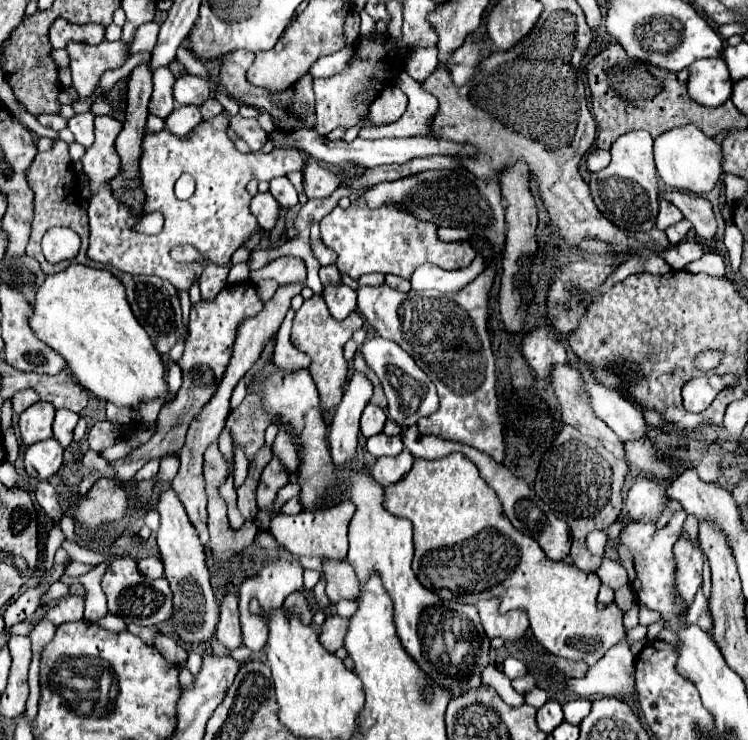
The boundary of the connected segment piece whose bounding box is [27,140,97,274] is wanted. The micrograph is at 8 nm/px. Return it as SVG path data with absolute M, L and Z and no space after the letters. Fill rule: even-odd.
M59 140L53 144L53 148L49 152L37 152L31 168L27 170L27 182L35 192L35 218L33 218L33 226L31 226L31 238L27 244L27 256L39 260L41 268L45 274L55 274L65 270L71 264L85 264L85 266L97 266L95 262L91 262L85 254L85 228L87 228L87 210L81 206L81 197L77 186L76 172L71 164L71 156L69 156L69 144ZM53 226L67 226L71 230L75 230L81 236L81 250L79 254L71 260L71 262L59 262L59 264L49 264L41 252L41 238L43 234L53 228Z

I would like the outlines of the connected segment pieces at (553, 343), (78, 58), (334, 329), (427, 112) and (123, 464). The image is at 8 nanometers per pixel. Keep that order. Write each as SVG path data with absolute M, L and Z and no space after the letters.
M539 326L535 332L525 334L521 340L521 350L535 374L547 382L549 370L553 370L555 364L569 364L565 344L545 326Z
M71 42L67 46L67 52L71 56L73 88L77 90L79 98L93 94L103 72L123 66L123 60L117 64L111 64L111 60L127 58L123 52L123 42L101 42L97 46Z
M317 294L313 298L305 300L303 306L295 314L293 330L291 330L291 342L297 350L305 352L311 358L311 364L307 370L309 370L309 374L311 374L311 378L319 390L323 412L329 412L331 408L335 408L343 398L343 388L345 388L347 376L349 376L349 364L343 358L343 346L353 336L353 332L359 330L361 326L363 326L363 318L359 312L353 312L343 322L335 320L327 310L325 300Z
M406 70L397 73L395 85L408 97L407 112L393 124L377 128L361 128L359 136L367 140L375 138L393 138L393 136L427 136L431 134L431 122L439 110L439 102L433 94L415 81Z
M251 280L225 286L213 300L199 300L197 304L191 306L189 336L185 340L185 354L179 360L179 366L183 370L183 384L181 384L175 400L161 408L157 422L155 422L155 434L151 436L151 440L147 444L139 446L127 458L111 462L119 480L127 482L129 478L133 478L133 474L145 462L159 460L167 454L181 450L183 440L185 440L185 432L187 432L191 420L199 414L199 410L217 392L217 382L221 382L221 374L225 374L225 366L229 364L229 354L233 352L233 338L237 336L237 326L245 318L259 314L261 306L263 306L263 302L261 302L257 288Z

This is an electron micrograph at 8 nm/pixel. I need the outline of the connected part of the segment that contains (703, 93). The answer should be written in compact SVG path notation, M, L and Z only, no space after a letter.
M703 58L693 62L689 70L689 96L701 106L717 108L731 98L731 78L723 58Z

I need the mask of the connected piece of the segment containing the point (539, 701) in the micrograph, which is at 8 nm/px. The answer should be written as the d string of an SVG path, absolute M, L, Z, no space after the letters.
M535 687L533 690L525 694L525 703L539 709L547 700L550 699L550 693L539 687Z

